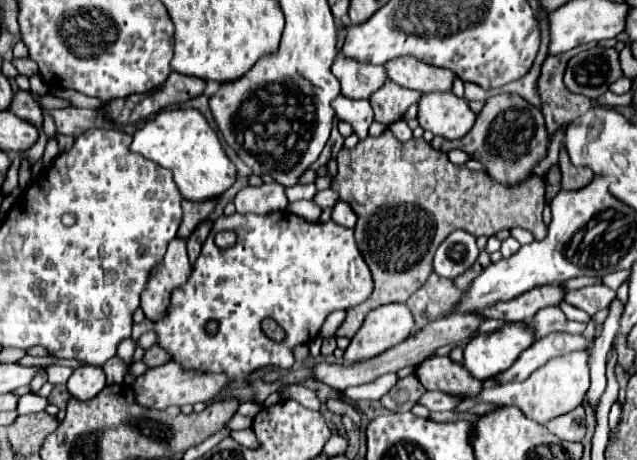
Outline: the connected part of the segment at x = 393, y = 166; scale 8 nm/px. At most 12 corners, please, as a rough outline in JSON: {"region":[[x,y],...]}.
{"region":[[391,131],[341,149],[331,189],[375,281],[405,303],[455,229],[547,235],[541,177],[513,189]]}

